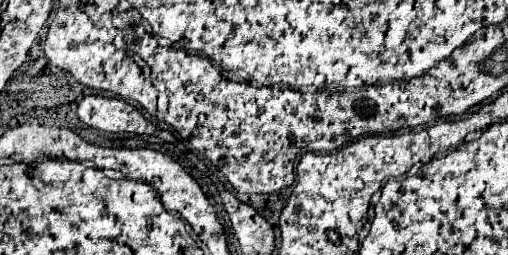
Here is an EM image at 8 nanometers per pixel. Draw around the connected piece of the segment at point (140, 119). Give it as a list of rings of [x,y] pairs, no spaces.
[[[101,95],[85,97],[77,107],[81,123],[107,133],[135,133],[142,135],[149,129],[149,121],[123,99]]]

